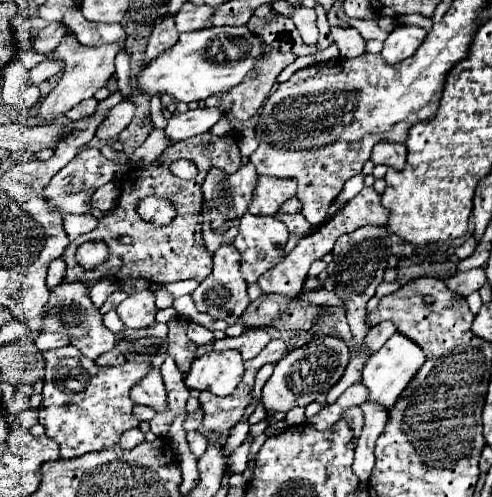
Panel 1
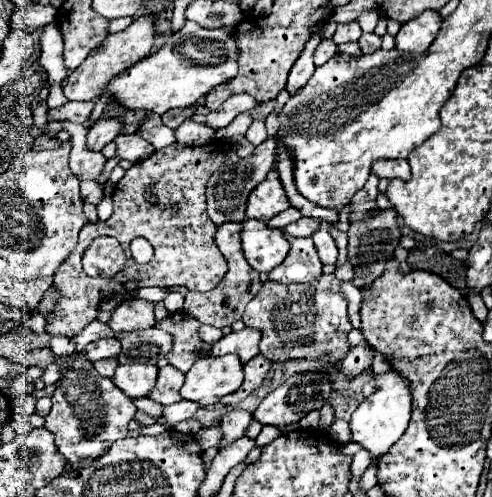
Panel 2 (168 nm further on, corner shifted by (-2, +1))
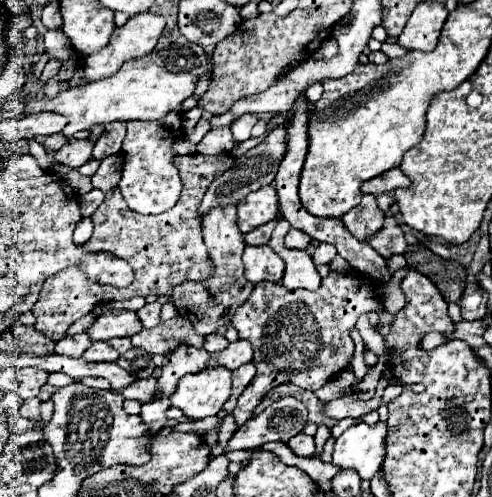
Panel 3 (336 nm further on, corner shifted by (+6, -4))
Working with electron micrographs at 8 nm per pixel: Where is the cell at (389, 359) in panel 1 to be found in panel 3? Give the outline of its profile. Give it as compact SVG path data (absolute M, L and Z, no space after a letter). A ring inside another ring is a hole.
M378 422L376 426L368 426L368 424L356 424L352 428L348 428L340 438L335 439L334 450L332 454L332 463L340 466L340 470L356 470L360 478L372 480L372 476L380 470L382 462L384 462L384 454L386 454L386 432L388 426L384 422Z

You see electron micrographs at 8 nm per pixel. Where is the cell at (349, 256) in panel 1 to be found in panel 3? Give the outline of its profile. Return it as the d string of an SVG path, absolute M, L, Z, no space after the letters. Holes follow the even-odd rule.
M366 194L356 208L342 216L342 222L354 238L366 242L372 234L376 234L382 228L384 214L378 208L376 198L372 194Z

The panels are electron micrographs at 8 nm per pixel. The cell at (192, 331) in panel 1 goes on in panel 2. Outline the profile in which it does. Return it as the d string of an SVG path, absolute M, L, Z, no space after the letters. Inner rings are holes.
M202 325L200 327L200 339L206 343L216 343L222 337L222 331L212 327L212 325Z

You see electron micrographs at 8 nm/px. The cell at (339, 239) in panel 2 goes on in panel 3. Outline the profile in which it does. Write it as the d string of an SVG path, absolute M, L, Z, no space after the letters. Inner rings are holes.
M292 228L286 236L286 246L292 250L306 250L310 246L310 242L312 242L312 238L308 238L308 234L304 234L296 228Z

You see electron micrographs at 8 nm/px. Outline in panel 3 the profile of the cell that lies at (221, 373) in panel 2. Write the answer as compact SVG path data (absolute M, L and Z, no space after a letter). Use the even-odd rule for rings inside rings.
M206 368L200 374L188 374L178 382L176 392L170 396L172 406L180 408L186 418L190 420L200 420L206 416L216 416L224 402L230 398L230 370L228 368Z

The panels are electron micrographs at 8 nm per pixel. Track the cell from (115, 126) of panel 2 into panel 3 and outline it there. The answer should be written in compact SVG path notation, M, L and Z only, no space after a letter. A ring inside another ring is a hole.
M70 140L64 148L54 152L54 162L68 168L80 168L90 160L92 146L90 140Z

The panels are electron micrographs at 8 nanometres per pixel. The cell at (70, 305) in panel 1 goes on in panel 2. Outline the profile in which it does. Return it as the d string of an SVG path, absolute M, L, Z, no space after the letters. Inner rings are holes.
M106 337L106 339L98 339L94 343L90 343L84 349L86 357L94 363L98 359L108 359L108 357L116 357L120 353L120 341L116 337Z

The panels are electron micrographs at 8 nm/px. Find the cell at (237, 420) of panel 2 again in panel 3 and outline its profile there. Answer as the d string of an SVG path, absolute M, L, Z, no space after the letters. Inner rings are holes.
M330 270L326 278L322 278L322 286L316 292L308 290L288 290L282 284L274 282L260 282L254 286L250 298L236 310L232 318L232 326L238 330L240 340L248 340L254 346L254 366L256 376L244 390L238 400L236 410L232 412L238 424L244 424L252 418L254 408L262 402L262 398L276 386L284 382L292 382L304 390L318 390L322 388L332 376L342 372L352 358L354 342L350 338L350 330L354 328L356 320L366 312L382 312L384 306L378 300L378 282L364 276L364 274L350 274L350 272L336 272Z

